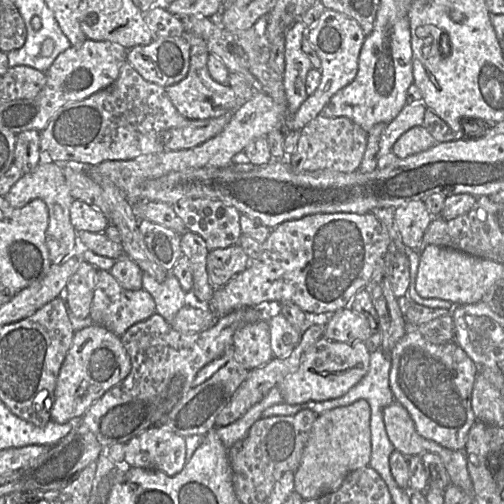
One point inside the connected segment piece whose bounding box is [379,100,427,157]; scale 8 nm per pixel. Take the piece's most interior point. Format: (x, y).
(411, 115)

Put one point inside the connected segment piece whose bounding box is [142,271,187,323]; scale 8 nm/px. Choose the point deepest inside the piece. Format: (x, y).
(169, 297)

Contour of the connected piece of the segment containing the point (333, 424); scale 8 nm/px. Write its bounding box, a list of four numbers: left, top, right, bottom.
[294,400,371,500]

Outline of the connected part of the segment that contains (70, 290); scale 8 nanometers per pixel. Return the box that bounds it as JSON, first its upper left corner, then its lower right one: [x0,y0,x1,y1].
[63,261,98,319]

